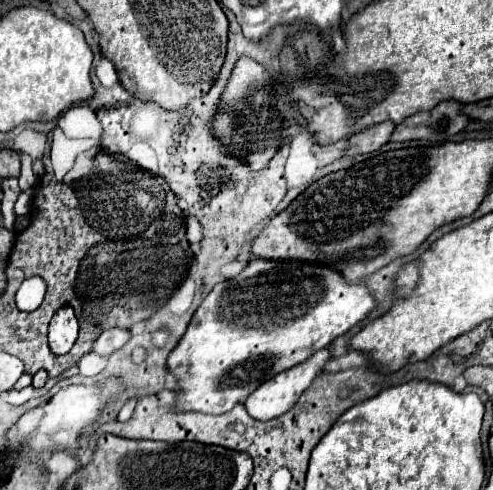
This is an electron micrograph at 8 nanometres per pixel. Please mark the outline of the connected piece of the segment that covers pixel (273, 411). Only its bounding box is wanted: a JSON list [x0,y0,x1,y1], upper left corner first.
[245,349,331,421]

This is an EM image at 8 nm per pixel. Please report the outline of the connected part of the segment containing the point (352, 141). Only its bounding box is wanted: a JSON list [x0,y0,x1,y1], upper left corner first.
[349,121,395,153]

